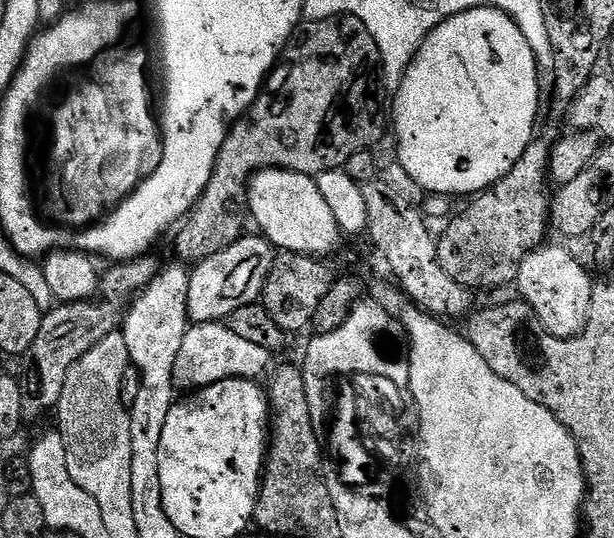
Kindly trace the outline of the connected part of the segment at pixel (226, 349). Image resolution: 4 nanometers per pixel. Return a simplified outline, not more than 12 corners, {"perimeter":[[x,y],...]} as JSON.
{"perimeter":[[222,322],[187,330],[174,385],[193,392],[254,380],[271,351]]}

